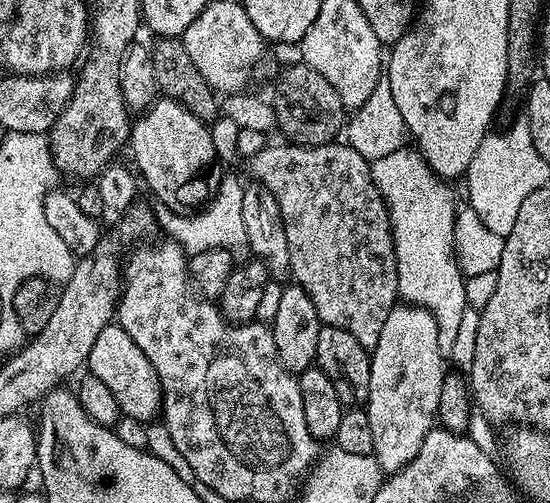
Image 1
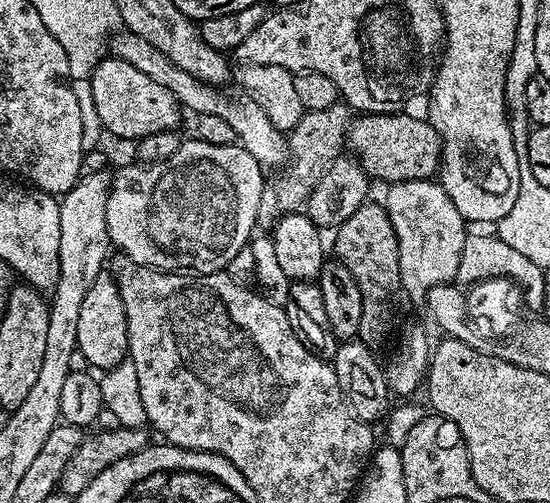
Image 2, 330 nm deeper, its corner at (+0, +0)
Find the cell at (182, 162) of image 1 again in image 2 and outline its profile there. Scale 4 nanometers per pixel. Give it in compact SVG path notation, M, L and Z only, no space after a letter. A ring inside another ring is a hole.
M115 58L101 59L90 79L100 127L107 135L109 132L120 140L135 142L144 136L171 132L177 127L176 123L180 120L182 109L174 94L170 94L166 86L158 86L158 82L146 78L142 70L134 70L130 62L122 62Z

